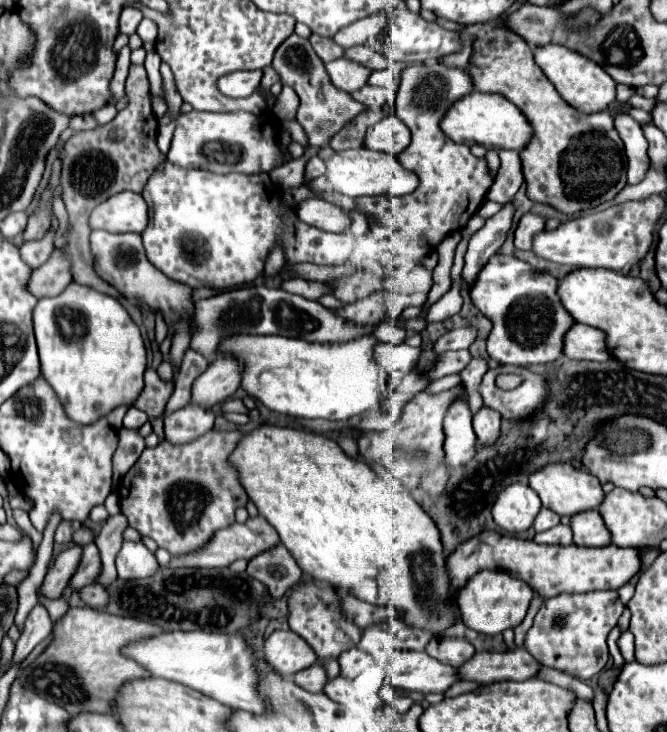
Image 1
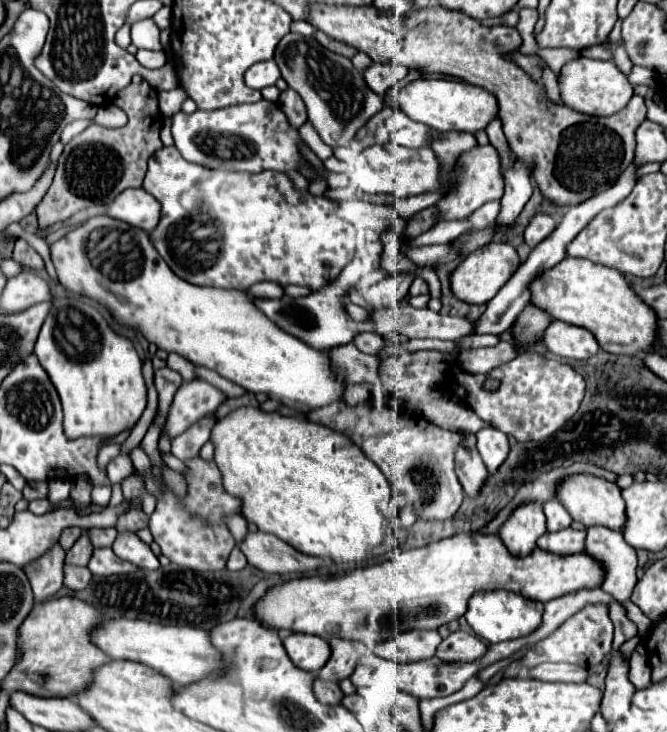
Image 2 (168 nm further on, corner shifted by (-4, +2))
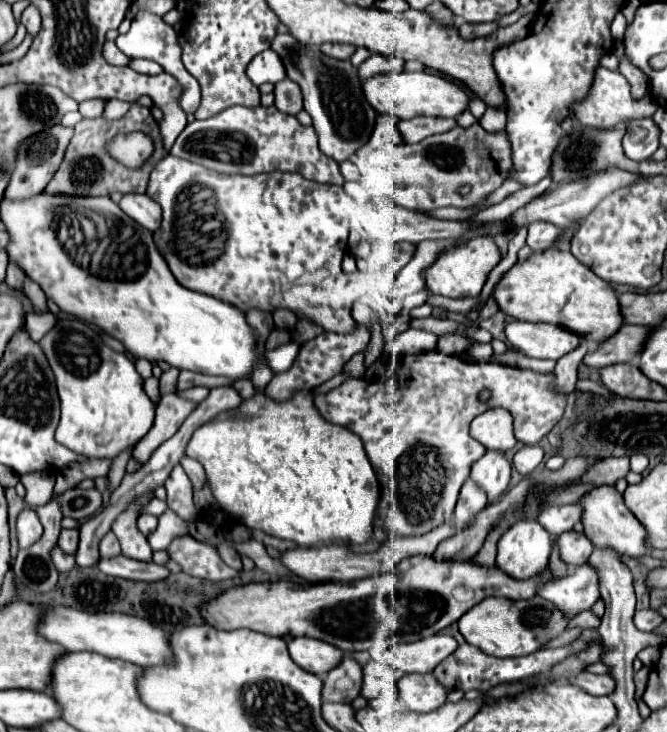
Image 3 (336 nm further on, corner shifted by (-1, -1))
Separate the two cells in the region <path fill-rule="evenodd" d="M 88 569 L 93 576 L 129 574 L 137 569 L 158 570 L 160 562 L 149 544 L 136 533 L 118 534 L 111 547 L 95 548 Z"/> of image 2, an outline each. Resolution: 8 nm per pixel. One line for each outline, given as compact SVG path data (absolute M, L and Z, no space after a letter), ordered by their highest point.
M136 533L118 534L111 550L123 562L131 562L141 570L158 570L160 562L149 544L144 543Z
M111 547L95 548L87 567L93 576L100 577L129 574L137 570L131 562L123 562L117 558Z

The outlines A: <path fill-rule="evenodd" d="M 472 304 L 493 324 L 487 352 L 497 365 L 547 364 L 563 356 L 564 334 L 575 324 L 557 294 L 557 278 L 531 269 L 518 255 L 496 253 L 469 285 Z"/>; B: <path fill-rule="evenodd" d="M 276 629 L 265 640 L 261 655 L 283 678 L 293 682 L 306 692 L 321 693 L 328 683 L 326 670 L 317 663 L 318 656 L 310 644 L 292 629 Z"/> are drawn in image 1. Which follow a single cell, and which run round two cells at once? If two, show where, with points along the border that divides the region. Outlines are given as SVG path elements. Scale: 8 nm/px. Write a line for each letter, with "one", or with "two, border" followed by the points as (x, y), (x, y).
A: one
B: two, border (316, 663), (314, 662), (308, 667), (302, 668), (292, 677)

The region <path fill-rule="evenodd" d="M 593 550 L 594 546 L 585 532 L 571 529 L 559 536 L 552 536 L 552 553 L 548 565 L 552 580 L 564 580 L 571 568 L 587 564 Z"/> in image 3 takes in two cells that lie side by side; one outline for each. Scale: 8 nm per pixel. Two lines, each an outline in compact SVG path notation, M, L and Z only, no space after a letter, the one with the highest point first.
M571 529L561 533L557 541L561 559L568 563L571 568L587 564L588 559L593 554L594 546L590 543L589 538L585 536L585 532L581 533Z
M552 536L552 553L549 558L548 570L550 570L550 576L552 576L552 580L564 580L566 576L571 571L571 567L568 566L568 563L565 563L563 559L561 559L560 549L558 546L558 536Z

